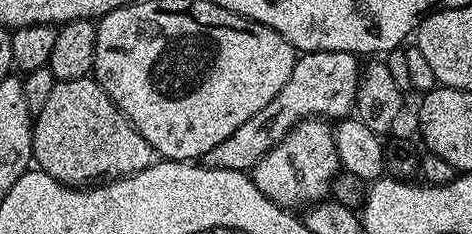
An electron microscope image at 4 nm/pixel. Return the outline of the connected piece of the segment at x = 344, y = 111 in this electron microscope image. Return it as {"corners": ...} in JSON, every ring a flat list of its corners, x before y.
{"corners":[[307,51,298,54,293,60,287,85,283,85,283,89,279,89,279,93,275,93,275,97,271,97,271,101,263,105,259,113,255,113,255,117,243,121,243,125,239,125,239,129,235,129,227,141,219,141,219,145,205,155,204,166,252,172,253,166,304,119,324,117,329,121,340,121,352,116,362,78,362,60,350,51]]}

